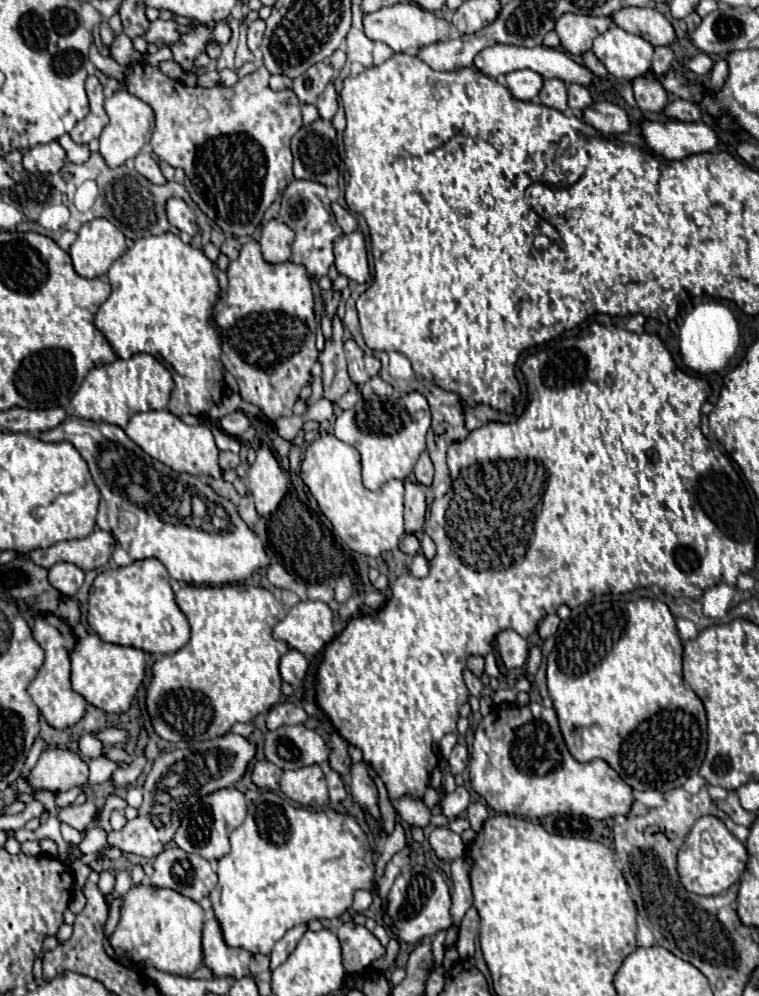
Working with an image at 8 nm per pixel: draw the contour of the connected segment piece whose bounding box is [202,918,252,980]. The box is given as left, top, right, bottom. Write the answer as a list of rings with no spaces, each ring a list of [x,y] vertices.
[[[212,918],[204,924],[202,932],[202,954],[204,954],[204,966],[212,970],[214,978],[234,978],[240,980],[248,976],[248,964],[252,954],[244,948],[230,948],[222,940],[220,926]]]

